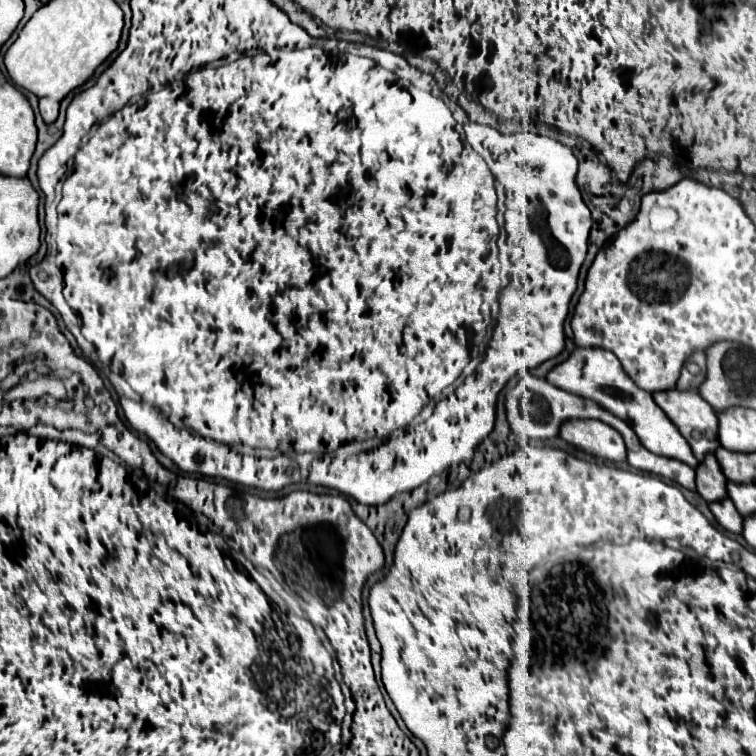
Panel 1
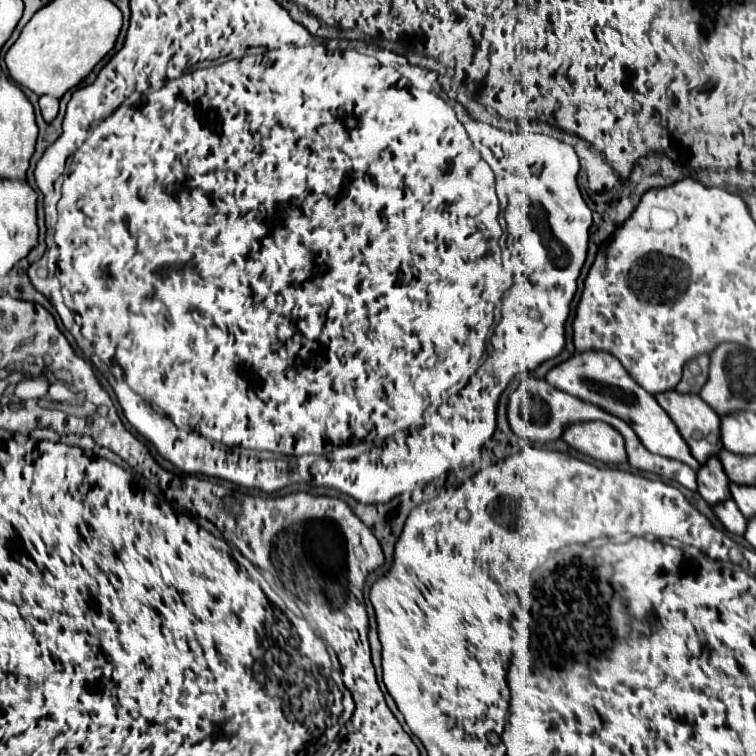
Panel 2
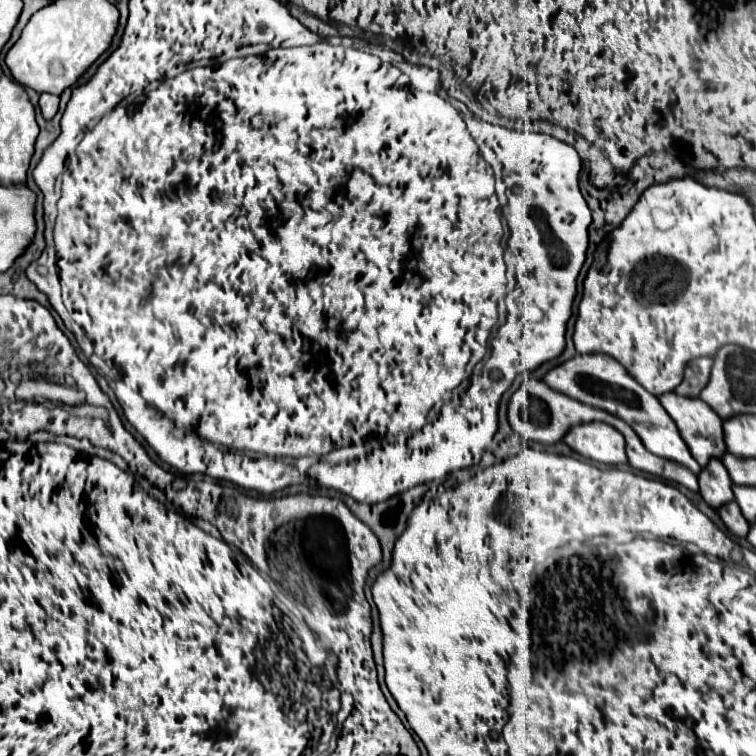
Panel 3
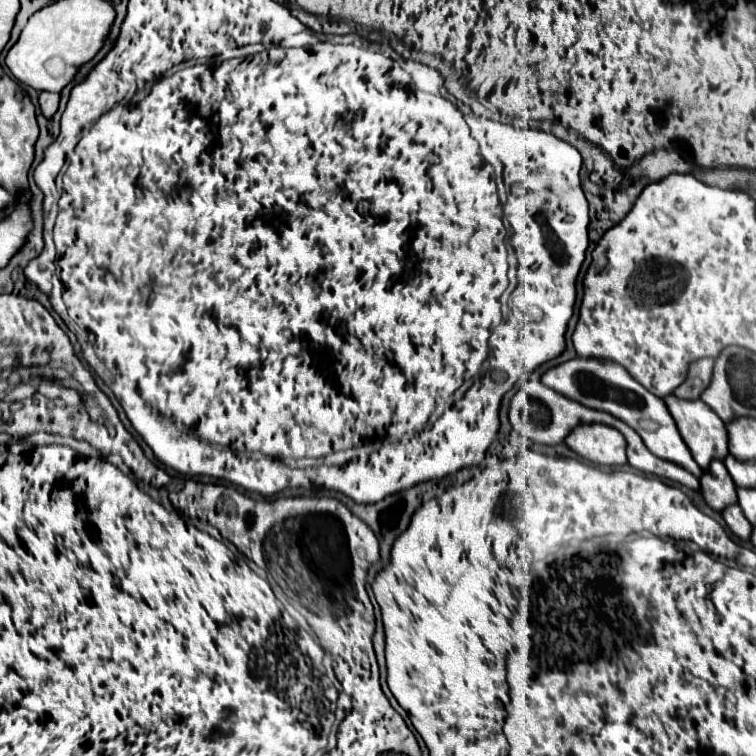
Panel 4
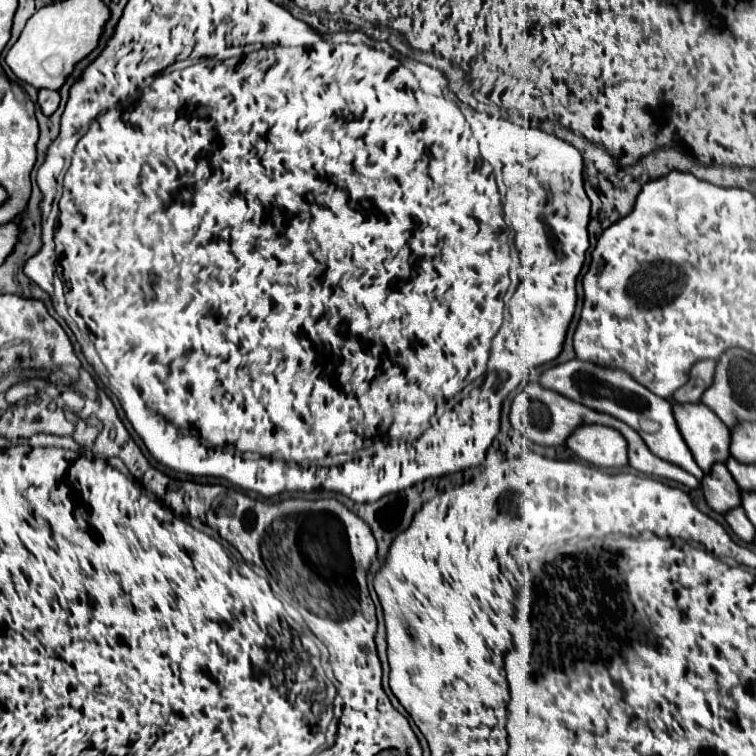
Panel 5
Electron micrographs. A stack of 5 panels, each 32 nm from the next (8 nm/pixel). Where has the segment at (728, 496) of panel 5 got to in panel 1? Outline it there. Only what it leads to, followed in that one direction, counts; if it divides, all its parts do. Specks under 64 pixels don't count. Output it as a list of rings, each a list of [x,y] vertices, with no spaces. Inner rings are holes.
[[[706,454],[704,460],[696,468],[698,494],[706,502],[722,500],[722,498],[726,498],[724,484],[726,484],[726,478],[724,478],[724,474],[722,474],[722,470],[718,466],[718,460],[714,458],[714,454]]]

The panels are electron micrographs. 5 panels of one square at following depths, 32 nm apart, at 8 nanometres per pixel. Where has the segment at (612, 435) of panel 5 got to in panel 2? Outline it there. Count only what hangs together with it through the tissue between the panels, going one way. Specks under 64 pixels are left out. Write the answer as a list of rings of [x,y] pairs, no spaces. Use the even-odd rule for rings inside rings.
[[[578,422],[568,424],[562,432],[562,440],[568,442],[578,452],[608,462],[608,464],[622,464],[626,462],[626,448],[624,438],[612,426],[604,422]]]

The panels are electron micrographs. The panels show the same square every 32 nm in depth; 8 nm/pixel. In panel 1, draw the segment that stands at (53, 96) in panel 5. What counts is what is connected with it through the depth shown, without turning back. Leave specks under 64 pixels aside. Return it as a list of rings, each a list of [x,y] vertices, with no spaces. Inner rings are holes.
[[[40,98],[40,114],[46,124],[52,124],[58,118],[58,102],[52,98]]]

